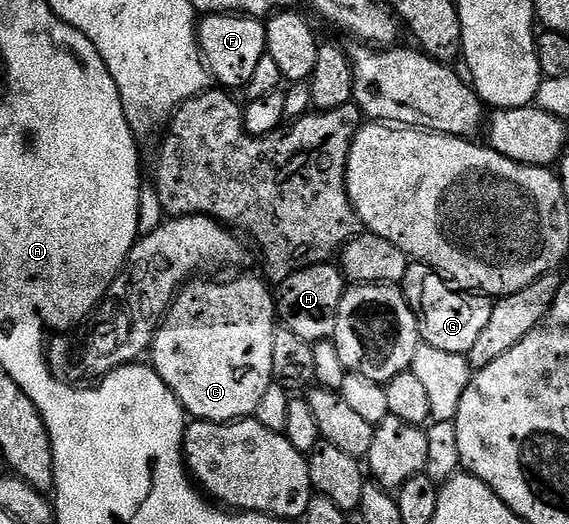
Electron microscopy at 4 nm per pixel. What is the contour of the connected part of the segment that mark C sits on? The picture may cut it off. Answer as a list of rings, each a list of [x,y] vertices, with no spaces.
[[[263,278],[257,279],[232,279],[229,283],[216,283],[220,281],[192,281],[187,284],[172,300],[172,306],[169,307],[167,315],[164,316],[163,323],[157,329],[155,337],[152,338],[150,348],[150,365],[166,381],[166,385],[178,397],[178,401],[183,405],[185,412],[193,420],[203,421],[206,423],[234,423],[238,419],[247,419],[255,416],[258,409],[258,401],[262,401],[262,396],[266,389],[272,384],[272,366],[271,352],[274,341],[274,333],[278,326],[278,316],[276,313],[276,300],[269,284]]]

